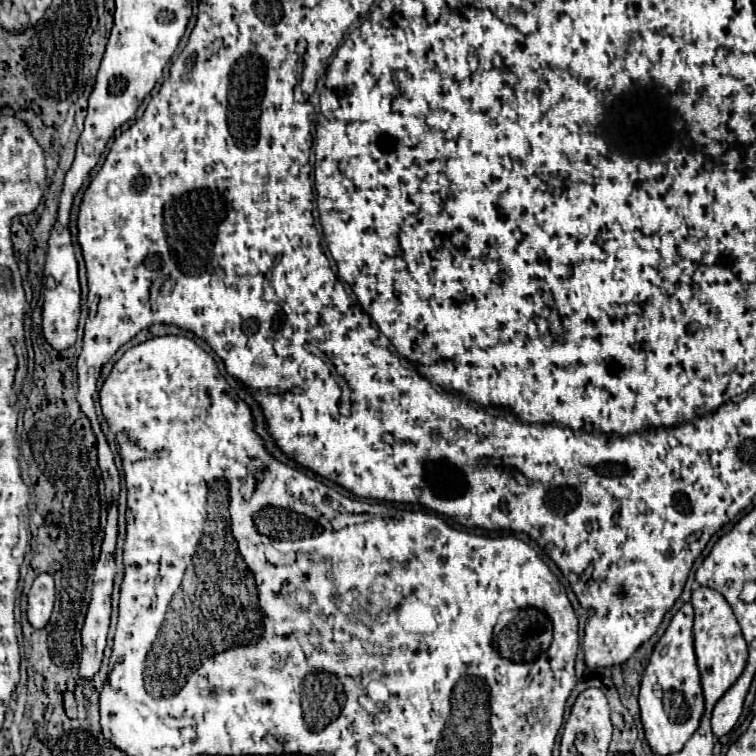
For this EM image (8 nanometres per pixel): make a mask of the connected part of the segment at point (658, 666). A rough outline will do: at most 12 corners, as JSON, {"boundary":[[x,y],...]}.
{"boundary":[[687,602],[641,679],[655,755],[681,751],[704,712]]}

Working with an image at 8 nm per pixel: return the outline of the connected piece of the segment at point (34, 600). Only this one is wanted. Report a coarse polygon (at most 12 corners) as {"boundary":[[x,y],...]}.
{"boundary":[[39,575],[29,591],[27,617],[43,629],[55,607],[55,581]]}

